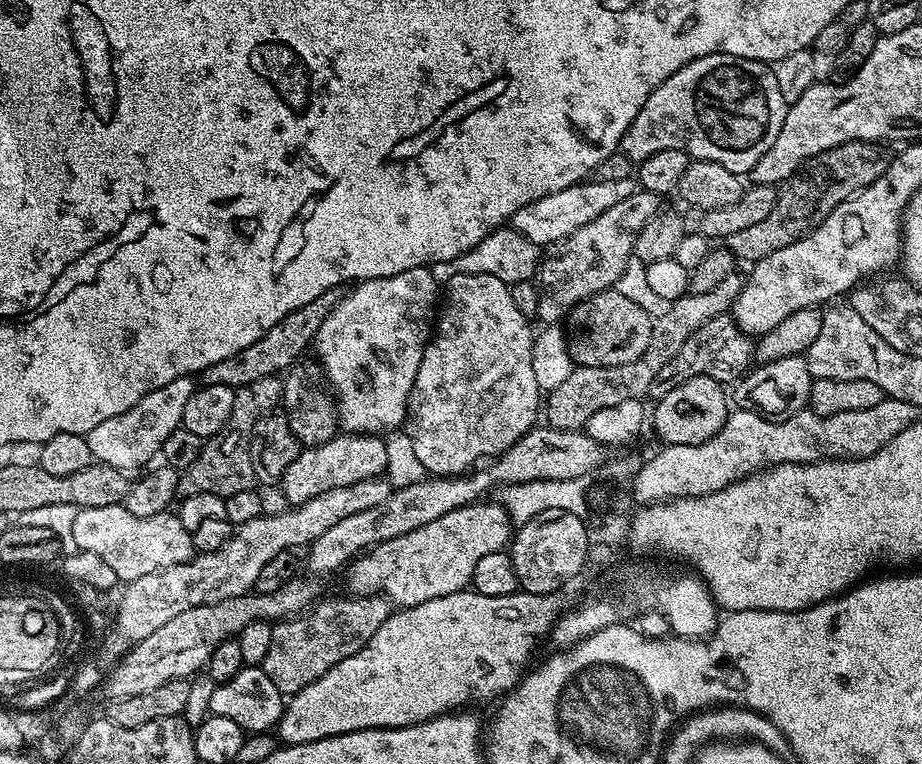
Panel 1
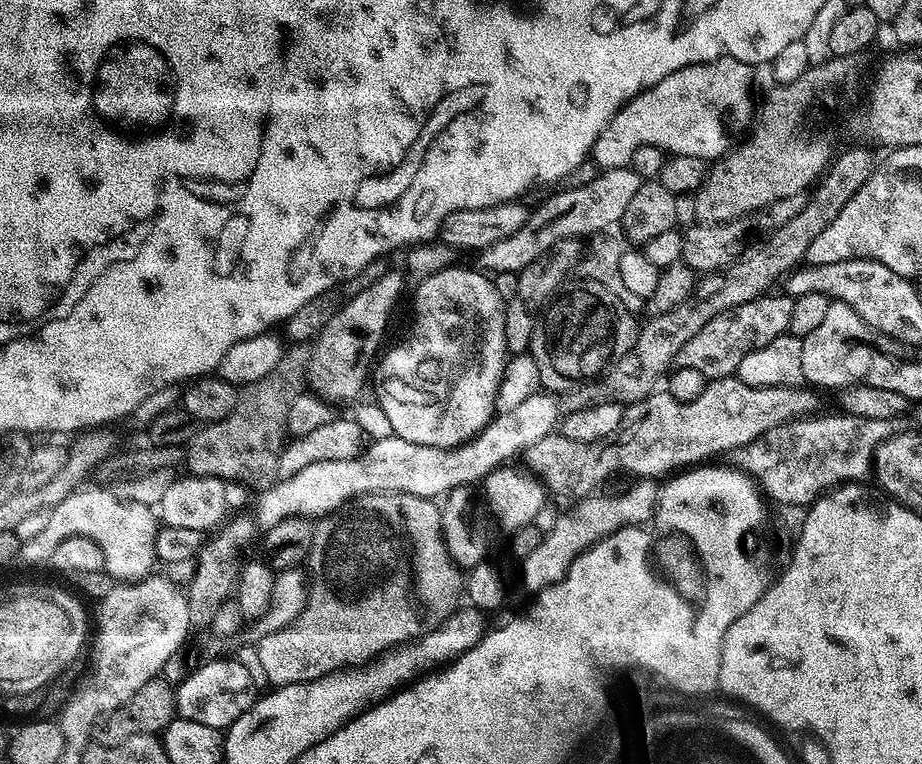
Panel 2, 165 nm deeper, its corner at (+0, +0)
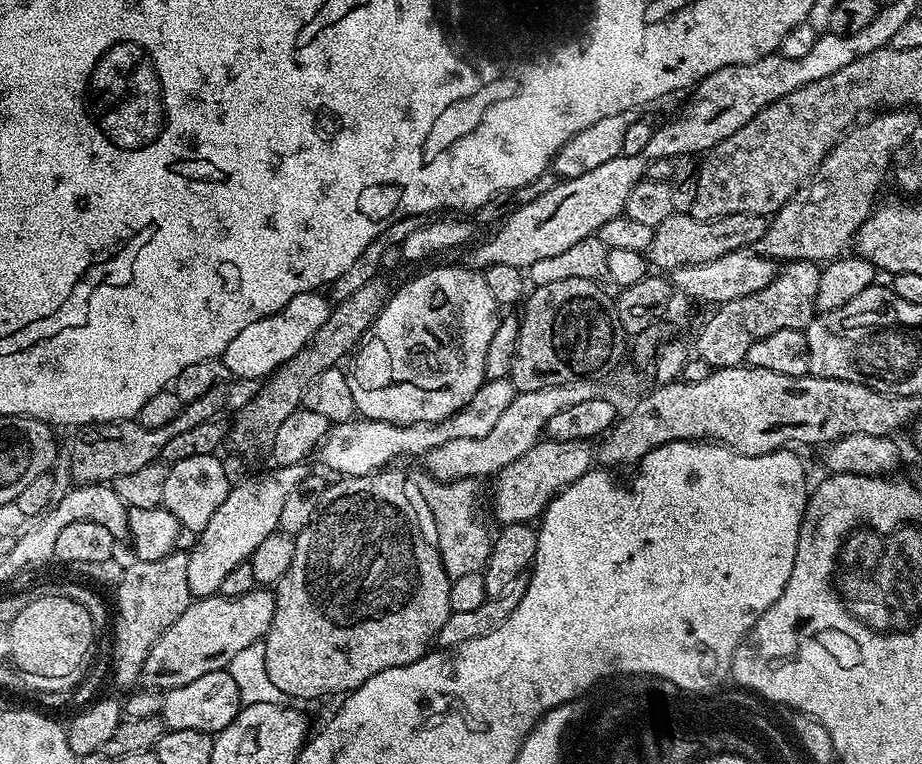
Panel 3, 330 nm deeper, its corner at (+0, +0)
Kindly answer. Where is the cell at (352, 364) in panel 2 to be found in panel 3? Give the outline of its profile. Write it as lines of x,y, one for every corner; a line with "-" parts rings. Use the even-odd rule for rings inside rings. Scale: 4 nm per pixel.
621,154
610,158
610,162
597,166
595,170
586,170
586,174
582,174
578,178
573,180
561,179
556,182
560,184
546,189
541,196
526,201
521,208
514,209
505,218
504,225
489,240
482,244
480,244
481,242
475,243
472,247
469,247
463,253
463,255
465,254
464,260
462,260
463,267
483,270
490,266
514,266
526,270
542,258
554,258
554,254
562,254
562,250
570,250
570,246
574,246
574,242
582,242
587,236
597,235
600,227
623,213
626,198
630,198
630,190
634,190
634,186
638,186
638,182
647,177
648,167
652,159
653,157
648,154
642,156

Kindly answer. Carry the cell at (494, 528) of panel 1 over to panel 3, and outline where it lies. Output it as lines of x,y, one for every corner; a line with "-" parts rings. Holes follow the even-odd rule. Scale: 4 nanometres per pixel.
541,439
522,458
510,462
496,473
492,488
492,508
501,525
532,522
543,513
544,508
566,487
578,482
594,464
594,448
589,441
558,442

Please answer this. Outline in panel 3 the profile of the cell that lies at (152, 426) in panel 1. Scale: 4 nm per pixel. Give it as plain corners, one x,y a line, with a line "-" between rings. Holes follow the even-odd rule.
319,291
298,294
298,298
290,298
282,310
278,310
273,316
262,318
258,322
250,322
242,334
226,346
222,357
224,364
228,367
229,373
233,377
241,376
244,380
256,380
267,378
272,375
276,369
281,368
287,360
294,358
298,350
302,350
310,338
326,322
330,311
330,300
327,295

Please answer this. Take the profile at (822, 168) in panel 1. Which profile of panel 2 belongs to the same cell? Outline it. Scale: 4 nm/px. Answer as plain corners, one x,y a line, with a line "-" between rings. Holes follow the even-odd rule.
799,192
790,198
782,198
778,202
774,202
768,208
763,208
761,212
752,212
749,216
741,216
739,220
731,220
725,224
702,224
697,222
683,233
683,263
690,265
697,274
716,271
716,273
719,273
745,251
745,249
743,250
744,239
751,232
764,232
763,234
775,232
776,229
786,226
786,222
790,222
790,218
802,214
802,210
808,205
808,202
809,197
804,192

